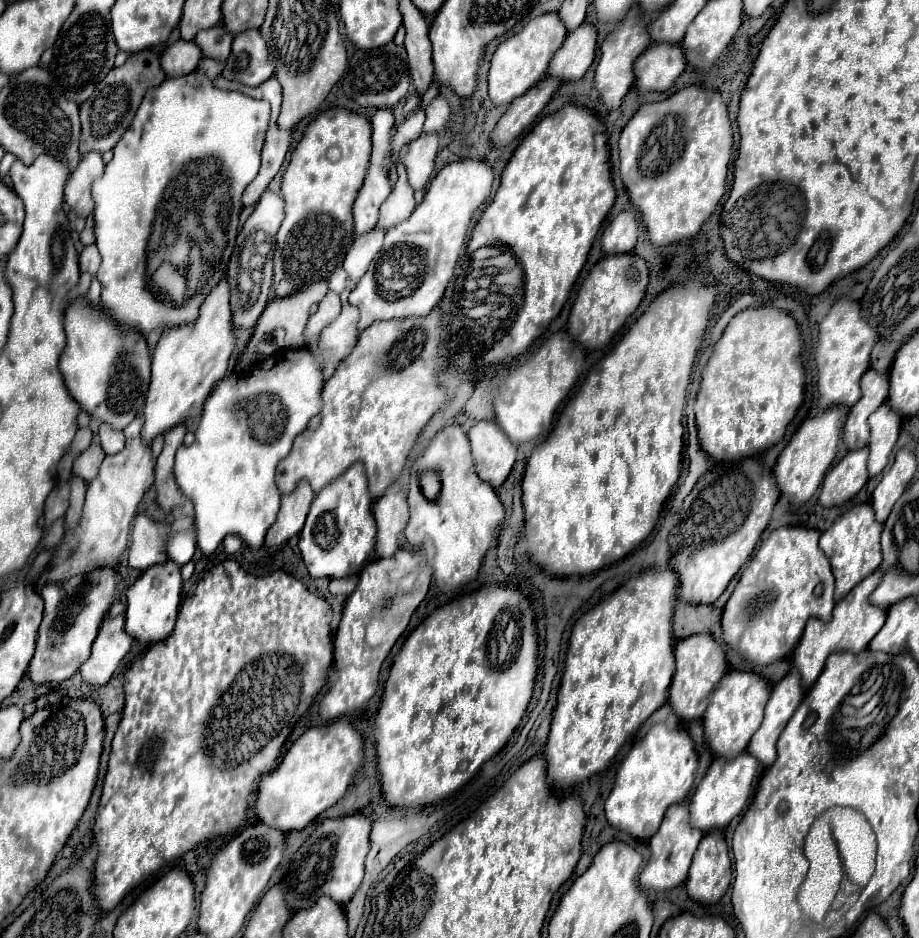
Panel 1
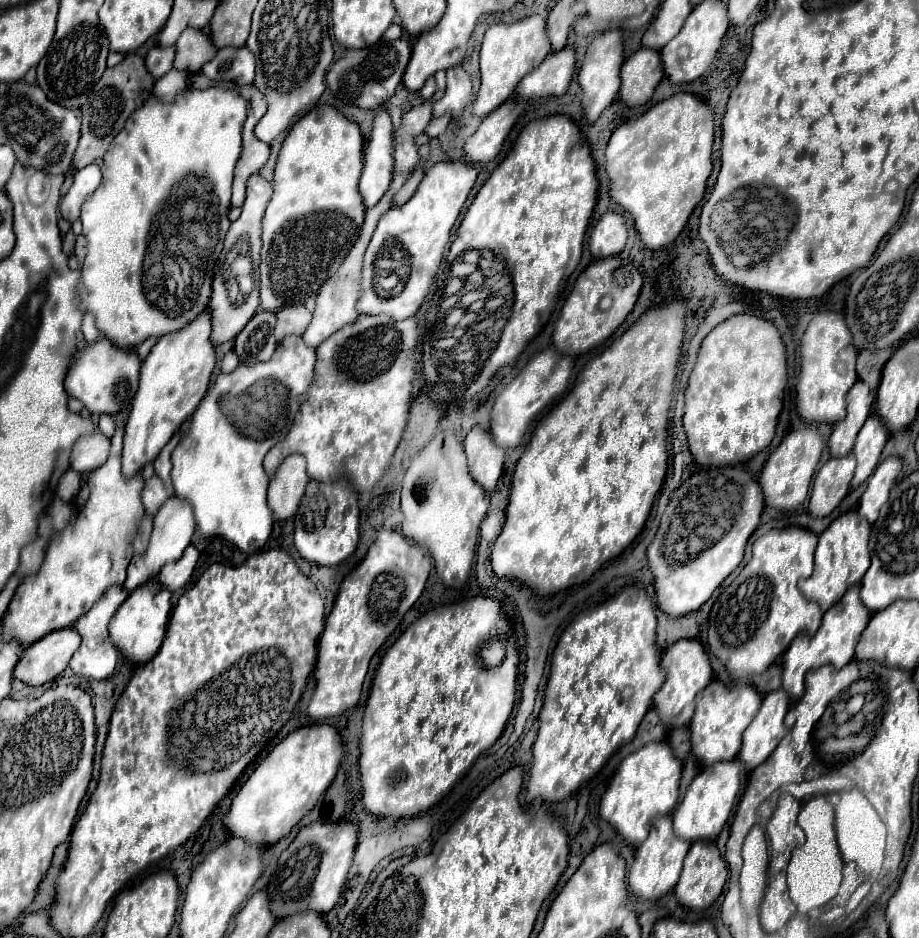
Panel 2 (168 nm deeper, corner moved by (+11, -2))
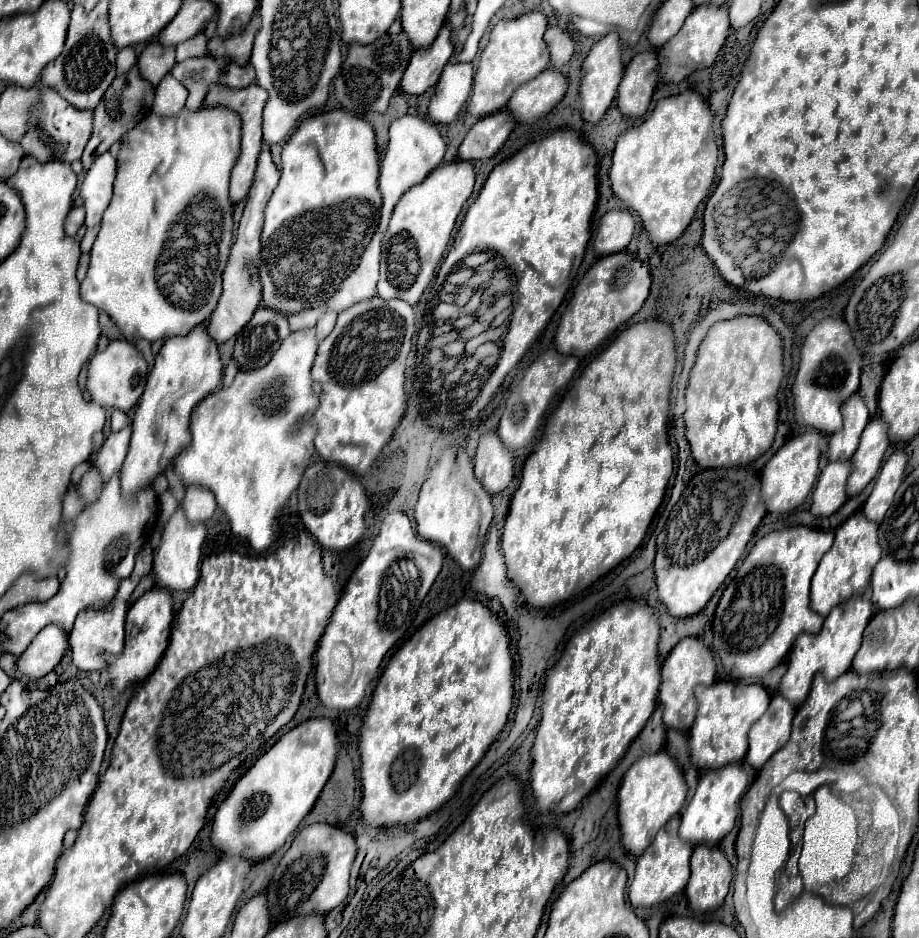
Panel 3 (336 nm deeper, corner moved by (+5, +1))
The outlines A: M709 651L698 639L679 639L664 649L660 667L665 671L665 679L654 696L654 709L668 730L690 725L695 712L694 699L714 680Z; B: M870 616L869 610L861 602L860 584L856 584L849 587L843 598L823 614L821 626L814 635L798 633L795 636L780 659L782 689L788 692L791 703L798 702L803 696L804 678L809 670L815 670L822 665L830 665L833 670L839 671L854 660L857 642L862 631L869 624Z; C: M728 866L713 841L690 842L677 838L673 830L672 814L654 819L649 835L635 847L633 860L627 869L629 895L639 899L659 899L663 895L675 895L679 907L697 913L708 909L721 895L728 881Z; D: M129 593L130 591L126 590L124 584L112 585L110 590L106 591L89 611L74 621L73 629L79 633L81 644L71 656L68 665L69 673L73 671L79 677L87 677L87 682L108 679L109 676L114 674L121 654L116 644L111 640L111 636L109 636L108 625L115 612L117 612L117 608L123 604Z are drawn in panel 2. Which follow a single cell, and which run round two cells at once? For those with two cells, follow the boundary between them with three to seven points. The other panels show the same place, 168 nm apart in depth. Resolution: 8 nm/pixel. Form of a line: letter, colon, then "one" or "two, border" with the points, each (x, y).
A: one
B: one
C: two, border (692, 842), (684, 856), (680, 875), (674, 884), (672, 893)
D: one

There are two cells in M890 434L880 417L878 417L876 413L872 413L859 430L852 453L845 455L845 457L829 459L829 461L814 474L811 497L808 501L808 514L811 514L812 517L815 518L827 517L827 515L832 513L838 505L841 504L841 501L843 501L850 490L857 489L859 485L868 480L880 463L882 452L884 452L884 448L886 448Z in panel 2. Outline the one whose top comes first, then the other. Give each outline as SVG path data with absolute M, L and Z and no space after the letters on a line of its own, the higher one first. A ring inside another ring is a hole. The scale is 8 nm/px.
M872 413L867 418L863 427L859 430L859 434L857 434L852 450L856 460L856 469L850 490L857 489L873 474L880 463L882 452L886 448L890 434L876 413Z
M852 453L845 457L831 458L818 469L812 480L808 514L824 518L832 513L850 492L855 469L856 460Z

